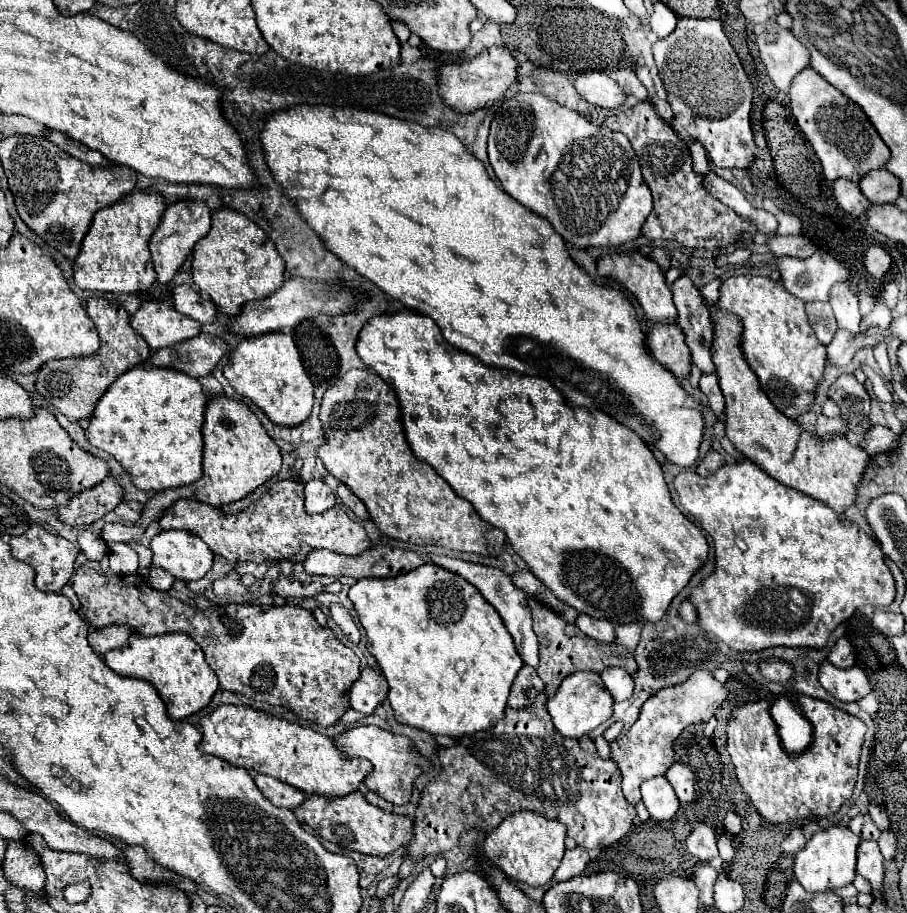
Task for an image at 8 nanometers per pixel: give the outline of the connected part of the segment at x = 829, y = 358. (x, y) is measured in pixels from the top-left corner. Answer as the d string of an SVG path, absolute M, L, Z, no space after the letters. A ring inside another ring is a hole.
M838 329L834 339L830 341L830 345L826 347L826 365L834 365L834 367L848 365L858 349L876 345L878 341L884 339L886 331L876 331L876 337L872 337L872 335L874 333L870 333L870 331L866 335L852 335L848 331Z

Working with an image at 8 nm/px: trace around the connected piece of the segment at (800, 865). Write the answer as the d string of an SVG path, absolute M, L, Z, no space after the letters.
M842 825L830 827L826 831L816 833L806 847L796 853L796 863L794 863L794 875L796 881L810 893L820 893L820 891L836 891L846 885L850 885L856 877L856 849L858 849L860 839Z

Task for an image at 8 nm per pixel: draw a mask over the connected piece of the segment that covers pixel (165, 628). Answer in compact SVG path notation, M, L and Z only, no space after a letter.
M78 567L74 573L72 587L80 599L82 615L96 627L108 625L128 625L134 633L144 637L166 635L166 633L186 633L192 637L204 651L206 663L212 667L220 681L220 689L246 695L254 701L264 701L270 705L282 705L290 709L300 719L314 723L318 727L334 725L348 709L344 693L360 677L360 659L358 655L342 645L328 627L322 627L312 611L298 605L218 605L210 611L200 611L190 605L184 605L168 593L154 591L140 575L114 575L106 577L94 569Z

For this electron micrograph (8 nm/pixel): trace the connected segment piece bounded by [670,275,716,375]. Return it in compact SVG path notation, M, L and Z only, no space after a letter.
M680 275L670 289L678 309L678 325L692 353L692 363L702 371L702 375L714 373L716 371L712 363L714 325L710 311L700 297L700 291L694 287L688 275Z

